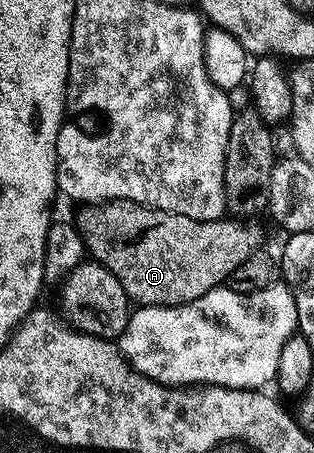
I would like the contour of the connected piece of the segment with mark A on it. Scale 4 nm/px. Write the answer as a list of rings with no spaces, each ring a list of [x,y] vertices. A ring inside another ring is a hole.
[[[125,200],[87,204],[80,210],[83,211],[77,217],[77,225],[86,253],[113,272],[113,276],[121,280],[121,288],[125,288],[128,299],[139,306],[180,306],[189,300],[197,300],[197,296],[205,296],[205,292],[224,285],[234,270],[263,246],[262,228],[255,220],[238,216],[198,222],[189,216],[154,210],[151,206]]]

